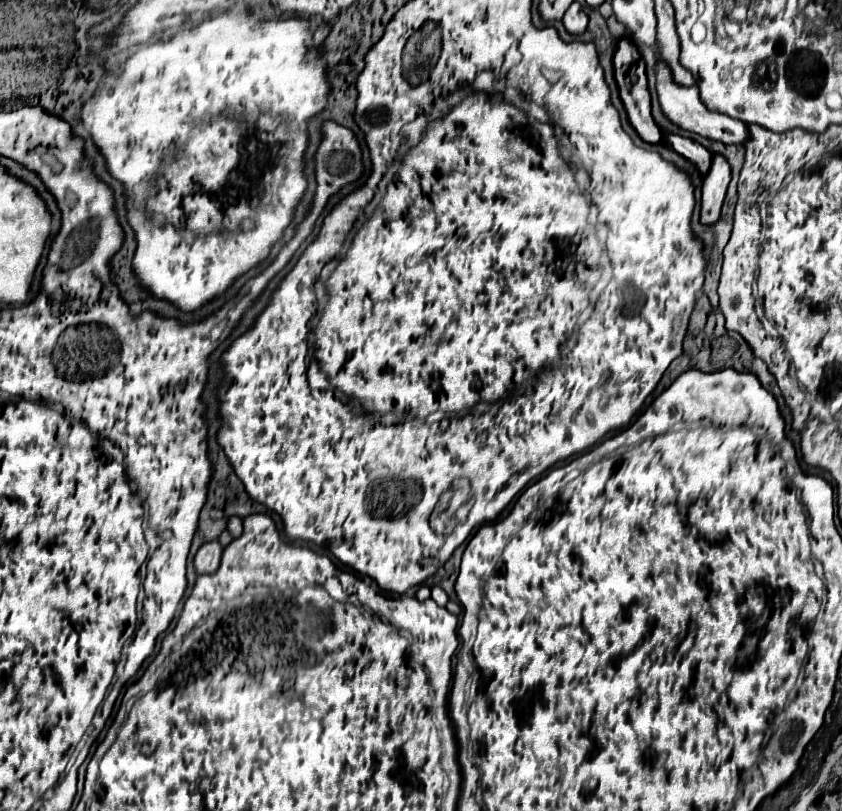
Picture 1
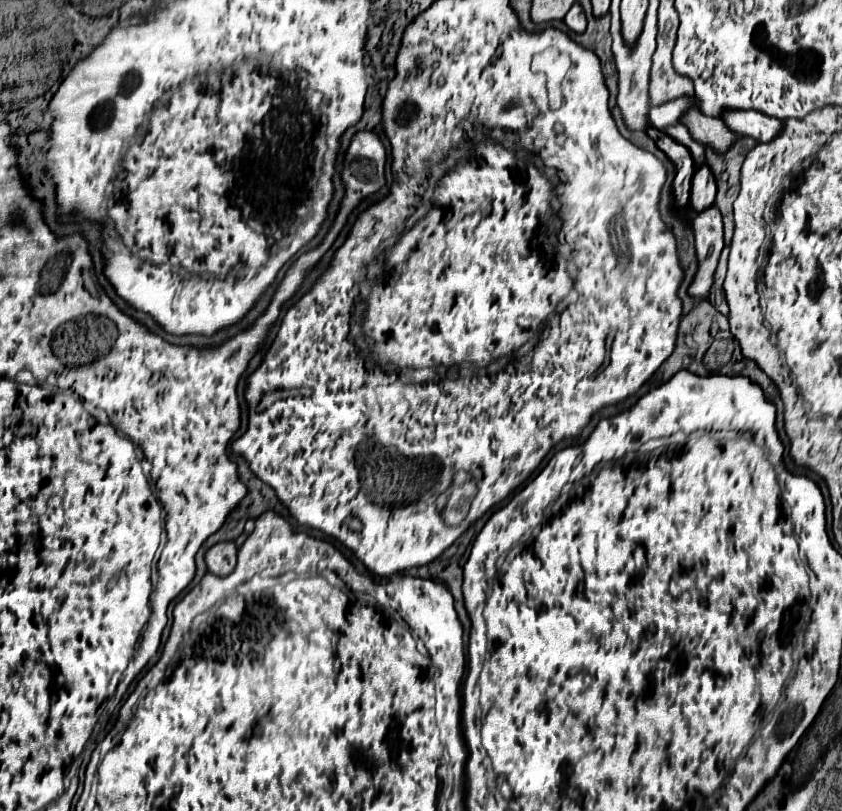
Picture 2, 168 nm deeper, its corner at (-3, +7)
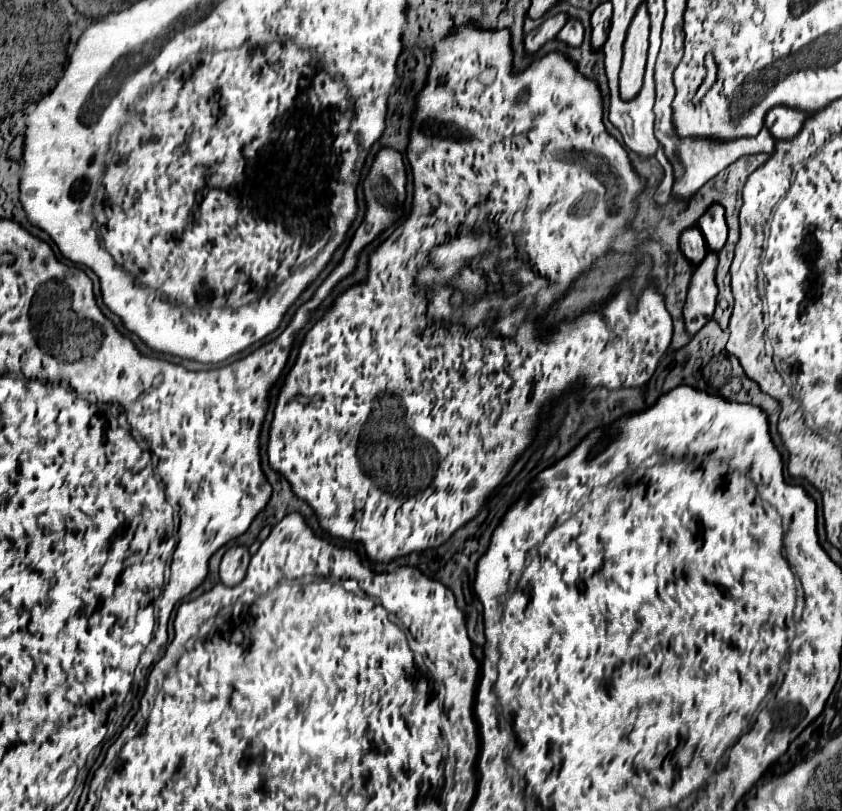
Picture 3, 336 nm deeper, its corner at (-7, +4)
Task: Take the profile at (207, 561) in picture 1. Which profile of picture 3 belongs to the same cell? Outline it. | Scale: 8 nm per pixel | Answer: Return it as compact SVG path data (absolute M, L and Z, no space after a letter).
M233 546L225 552L223 560L221 560L221 568L219 568L219 576L221 582L225 586L235 586L239 584L245 574L247 574L247 566L249 566L251 554L245 546Z

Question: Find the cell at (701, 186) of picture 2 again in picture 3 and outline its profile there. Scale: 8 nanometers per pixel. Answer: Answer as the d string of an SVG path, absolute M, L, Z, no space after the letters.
M711 206L699 220L699 230L705 238L707 250L721 252L727 240L727 224L725 224L725 210L721 206Z

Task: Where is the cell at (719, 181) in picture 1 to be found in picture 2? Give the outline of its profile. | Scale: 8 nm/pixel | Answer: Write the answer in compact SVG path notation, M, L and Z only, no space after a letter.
M715 205L699 211L693 219L695 249L699 259L699 271L695 275L689 293L697 299L707 297L713 285L713 273L717 267L719 253L723 249L723 217Z

